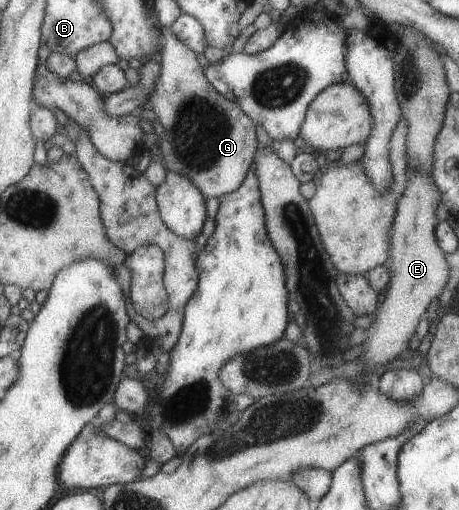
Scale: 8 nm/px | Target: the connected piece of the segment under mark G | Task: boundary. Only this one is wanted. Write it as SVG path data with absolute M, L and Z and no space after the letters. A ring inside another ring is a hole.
M161 26L160 29L163 37L161 74L148 99L148 107L156 113L157 121L166 129L164 133L161 133L162 135L158 136L164 167L188 176L206 199L233 192L244 181L257 155L260 146L256 138L257 123L251 120L237 103L226 99L212 87L196 58L195 51L182 43L182 40L172 33L170 27Z

